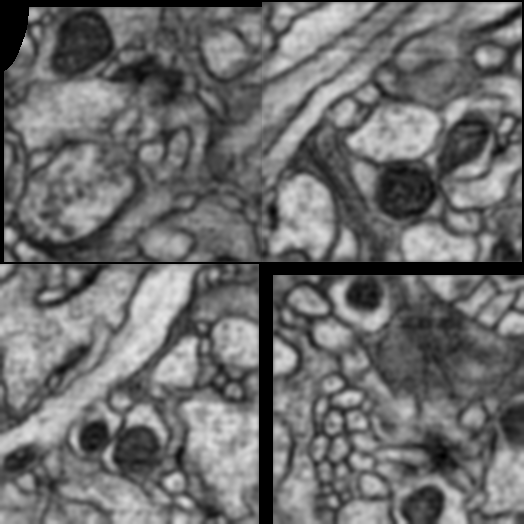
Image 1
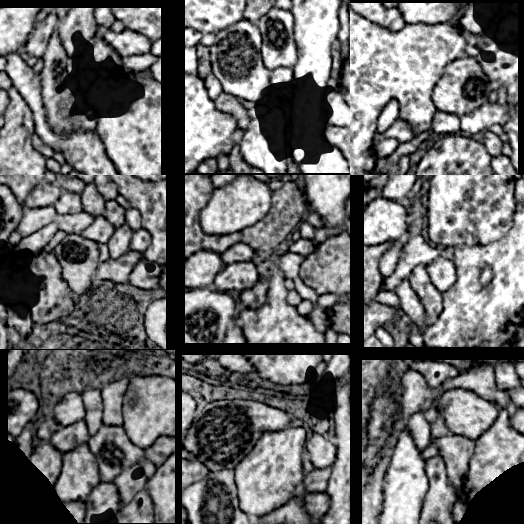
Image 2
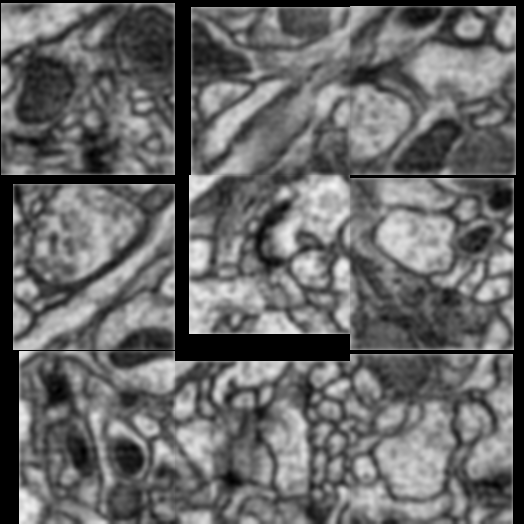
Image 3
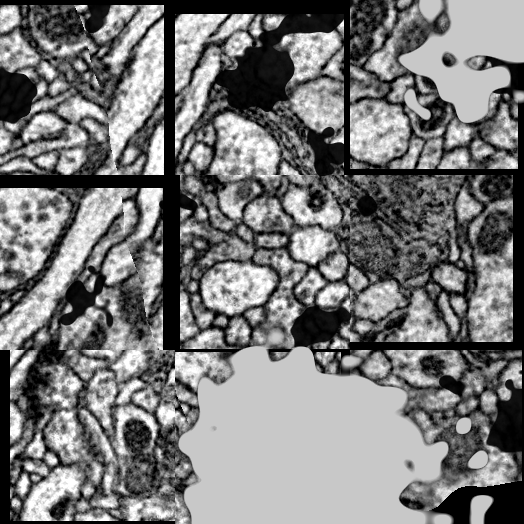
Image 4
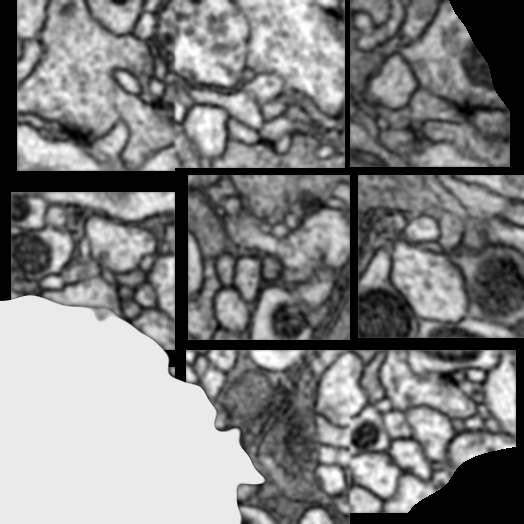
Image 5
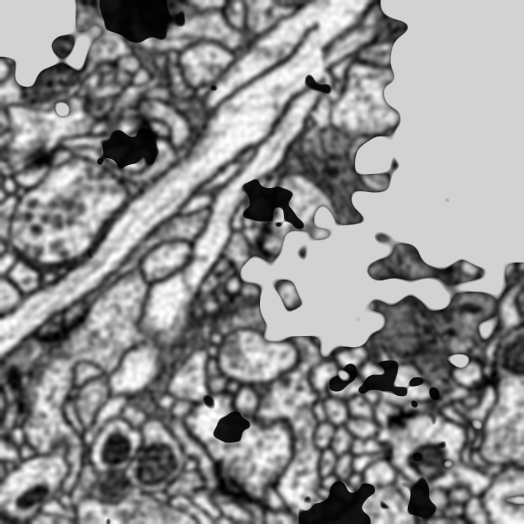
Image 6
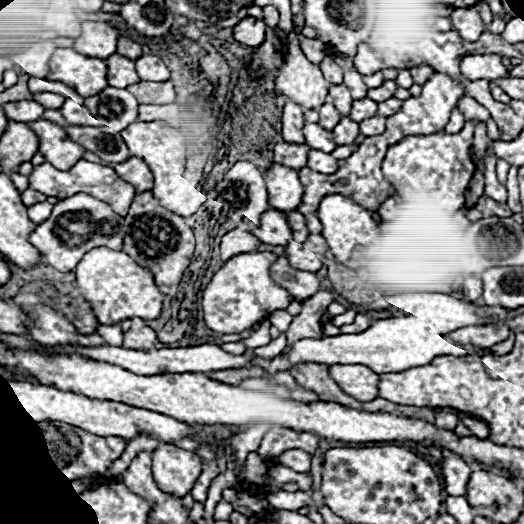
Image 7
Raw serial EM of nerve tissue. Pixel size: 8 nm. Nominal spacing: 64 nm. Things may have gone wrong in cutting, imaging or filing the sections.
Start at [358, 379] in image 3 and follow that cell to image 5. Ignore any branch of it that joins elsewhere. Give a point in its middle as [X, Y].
[211, 379]

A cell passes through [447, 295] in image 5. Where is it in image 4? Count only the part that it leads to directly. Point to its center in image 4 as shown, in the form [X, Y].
[297, 46]

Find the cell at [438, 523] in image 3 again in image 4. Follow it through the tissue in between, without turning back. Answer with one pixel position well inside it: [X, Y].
[470, 405]

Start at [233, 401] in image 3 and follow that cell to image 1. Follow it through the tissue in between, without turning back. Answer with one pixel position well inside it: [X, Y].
[234, 390]

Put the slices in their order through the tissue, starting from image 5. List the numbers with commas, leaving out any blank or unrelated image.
5, 2, 1, 7, 6, 4, 3

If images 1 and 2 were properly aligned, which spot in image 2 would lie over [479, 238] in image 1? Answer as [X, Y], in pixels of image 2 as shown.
[138, 447]

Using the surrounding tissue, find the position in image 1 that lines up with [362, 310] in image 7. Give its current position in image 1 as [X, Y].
[210, 294]

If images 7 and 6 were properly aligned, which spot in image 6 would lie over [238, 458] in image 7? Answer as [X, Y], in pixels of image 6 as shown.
[172, 117]

